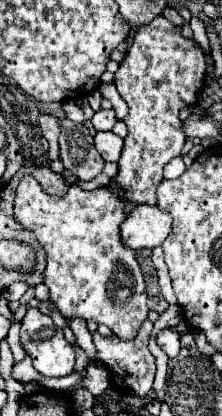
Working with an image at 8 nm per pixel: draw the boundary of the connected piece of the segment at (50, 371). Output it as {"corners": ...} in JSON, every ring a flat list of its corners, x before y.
{"corners":[[30,309,22,319,20,345,32,359,34,369,46,377,64,377,74,371,76,355,60,327,38,309]]}

